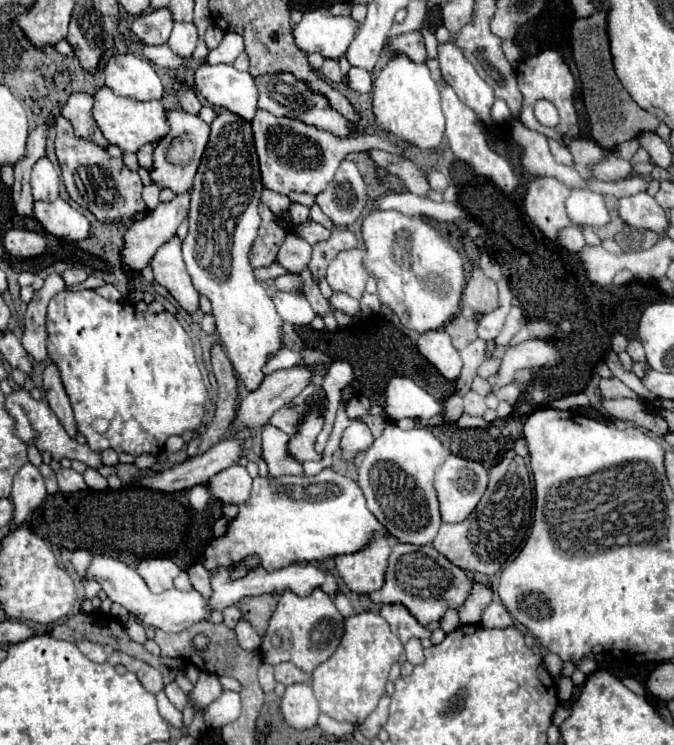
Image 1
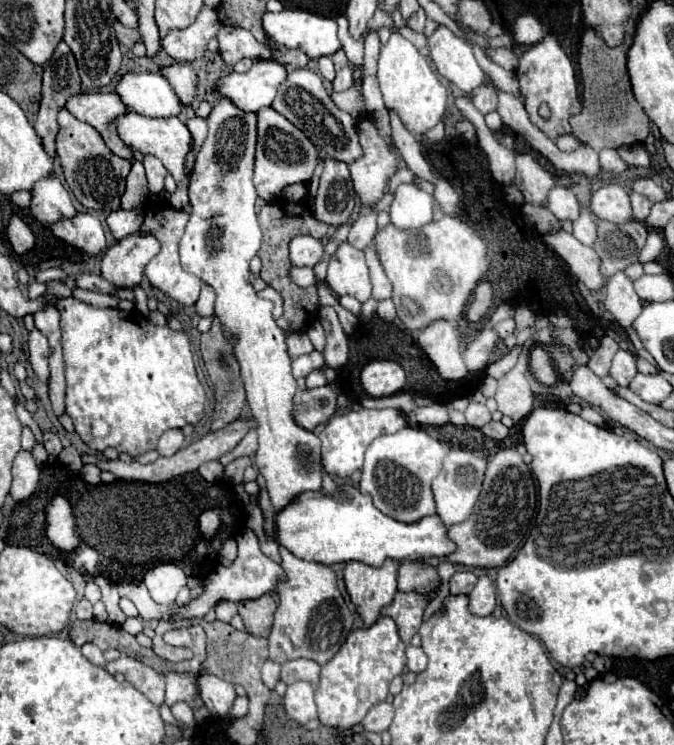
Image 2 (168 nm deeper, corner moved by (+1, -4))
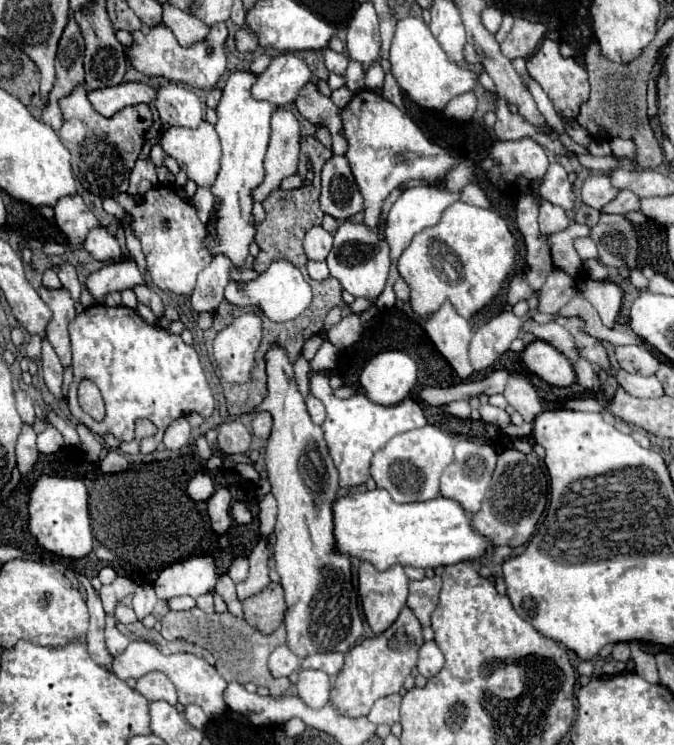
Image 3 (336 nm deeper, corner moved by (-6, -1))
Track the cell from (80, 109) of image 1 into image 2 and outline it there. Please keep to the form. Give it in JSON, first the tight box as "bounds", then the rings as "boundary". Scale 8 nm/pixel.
{"bounds":[65,92,131,160],"boundary":[[[91,92],[91,94],[77,94],[71,96],[65,104],[65,108],[81,122],[87,122],[89,126],[93,126],[105,140],[107,148],[121,156],[131,160],[131,148],[127,148],[115,130],[113,118],[125,112],[125,106],[121,104],[119,96],[111,94],[103,94],[103,92]]]}

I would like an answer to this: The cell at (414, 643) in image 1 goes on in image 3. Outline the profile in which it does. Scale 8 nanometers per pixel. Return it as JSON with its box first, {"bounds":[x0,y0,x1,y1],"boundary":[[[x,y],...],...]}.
{"bounds":[418,641,444,679],"boundary":[[[426,641],[420,649],[418,673],[424,675],[426,679],[430,679],[430,677],[438,675],[442,667],[444,667],[444,655],[442,655],[440,647],[436,645],[436,641]]]}

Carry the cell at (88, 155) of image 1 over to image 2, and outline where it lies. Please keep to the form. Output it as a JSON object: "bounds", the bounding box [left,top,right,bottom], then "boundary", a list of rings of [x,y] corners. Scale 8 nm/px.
{"bounds":[57,108,131,212],"boundary":[[[65,108],[59,112],[59,134],[57,134],[57,156],[63,166],[65,180],[75,198],[89,210],[115,212],[121,208],[121,196],[125,192],[125,178],[131,170],[131,162],[109,152],[103,138],[95,128],[75,120]]]}

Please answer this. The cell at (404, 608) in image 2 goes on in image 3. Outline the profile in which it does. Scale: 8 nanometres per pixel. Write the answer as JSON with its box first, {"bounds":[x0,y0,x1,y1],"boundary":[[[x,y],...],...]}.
{"bounds":[408,577,442,627],"boundary":[[[424,577],[422,581],[410,581],[408,607],[420,619],[422,627],[430,625],[430,615],[438,605],[438,589],[442,587],[440,577]]]}

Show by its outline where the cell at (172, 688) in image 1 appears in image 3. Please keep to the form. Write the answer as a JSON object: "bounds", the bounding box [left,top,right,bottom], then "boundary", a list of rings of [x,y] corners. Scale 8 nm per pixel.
{"bounds":[184,705,208,729],"boundary":[[[188,705],[186,711],[184,711],[184,717],[186,717],[186,721],[188,721],[192,727],[196,727],[196,729],[204,729],[206,723],[208,723],[208,717],[204,715],[204,711],[202,711],[198,705]]]}

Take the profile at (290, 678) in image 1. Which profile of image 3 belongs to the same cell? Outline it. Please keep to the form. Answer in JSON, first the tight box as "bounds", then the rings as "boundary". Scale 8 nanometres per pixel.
{"bounds":[302,653,344,675],"boundary":[[[316,653],[304,659],[302,667],[306,669],[322,669],[328,675],[336,675],[344,665],[344,655],[342,653]]]}

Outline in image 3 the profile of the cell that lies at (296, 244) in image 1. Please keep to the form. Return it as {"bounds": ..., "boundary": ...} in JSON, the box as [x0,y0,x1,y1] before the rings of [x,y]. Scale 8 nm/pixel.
{"bounds":[304,227,332,261],"boundary":[[[312,227],[304,237],[304,251],[308,259],[322,261],[332,249],[332,233],[328,233],[322,227]]]}

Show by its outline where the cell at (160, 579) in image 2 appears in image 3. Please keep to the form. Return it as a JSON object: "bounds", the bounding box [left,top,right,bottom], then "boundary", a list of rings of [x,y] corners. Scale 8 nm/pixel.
{"bounds":[154,555,218,599],"boundary":[[[212,555],[190,557],[186,561],[166,567],[154,585],[154,591],[160,599],[170,599],[178,595],[200,597],[214,589],[218,581],[218,567]]]}

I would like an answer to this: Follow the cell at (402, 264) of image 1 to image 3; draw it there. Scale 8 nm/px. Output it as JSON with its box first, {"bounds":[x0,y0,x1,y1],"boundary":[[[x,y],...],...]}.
{"bounds":[398,201,516,319],"boundary":[[[456,201],[442,213],[436,225],[414,235],[398,259],[398,271],[410,285],[414,313],[428,317],[450,299],[454,309],[470,319],[500,291],[504,279],[514,269],[516,253],[516,239],[496,211]]]}

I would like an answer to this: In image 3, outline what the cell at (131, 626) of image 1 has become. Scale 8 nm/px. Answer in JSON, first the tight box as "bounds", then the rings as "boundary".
{"bounds":[132,585,158,621],"boundary":[[[140,585],[132,597],[132,607],[138,615],[138,621],[142,621],[148,613],[154,611],[154,605],[156,605],[158,597],[154,593],[154,587],[152,585]]]}

